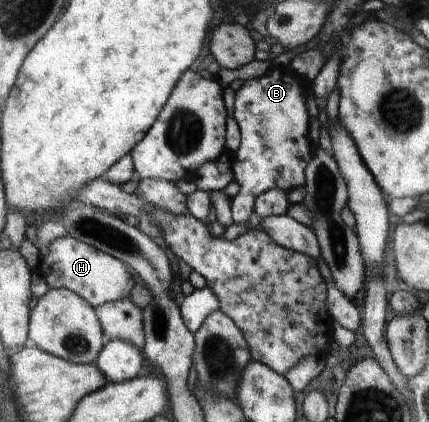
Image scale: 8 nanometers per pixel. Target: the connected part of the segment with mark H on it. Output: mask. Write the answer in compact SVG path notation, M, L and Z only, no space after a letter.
M69 236L58 237L49 243L48 254L40 258L37 271L50 289L73 291L93 309L117 300L127 300L135 286L124 262Z

